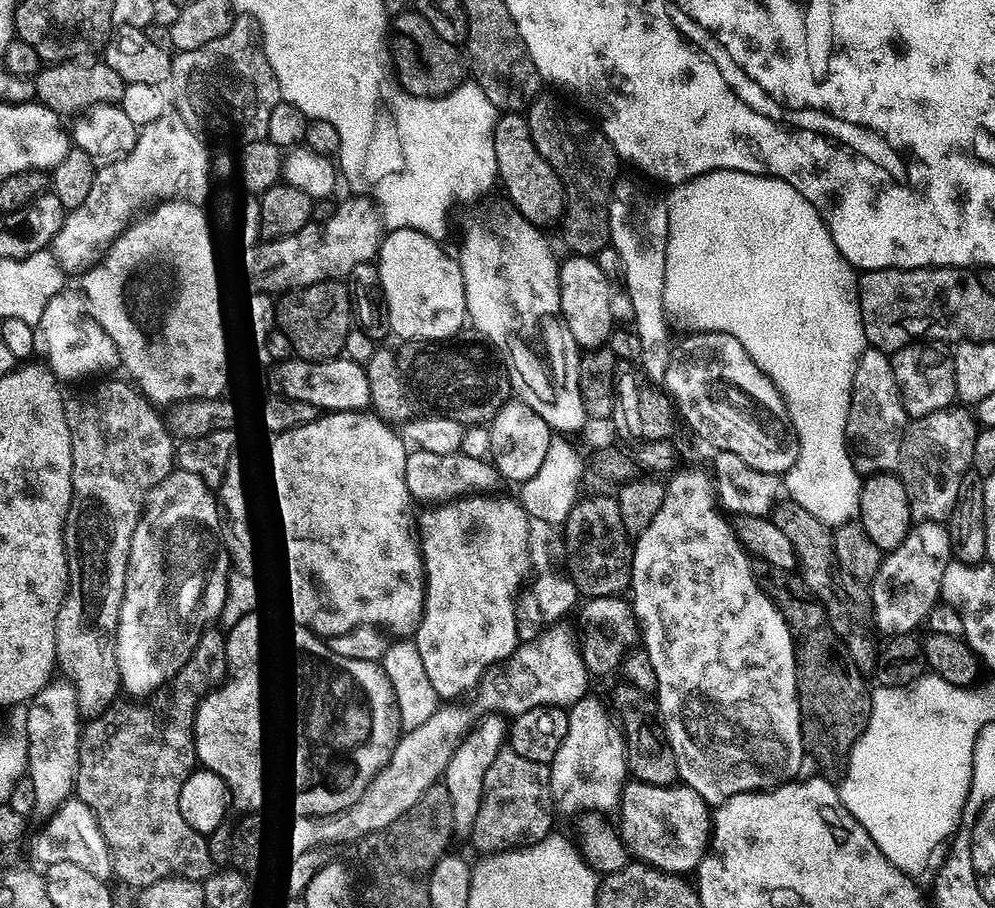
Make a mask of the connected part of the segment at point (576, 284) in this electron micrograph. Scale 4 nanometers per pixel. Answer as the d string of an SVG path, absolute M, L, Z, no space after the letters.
M569 255L560 266L560 312L581 349L607 345L614 331L612 324L612 288L608 276L591 256Z

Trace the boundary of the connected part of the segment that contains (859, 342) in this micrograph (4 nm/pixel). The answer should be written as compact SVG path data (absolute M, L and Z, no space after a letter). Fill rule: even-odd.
M714 170L685 184L677 184L667 193L669 210L668 241L666 242L666 282L664 283L664 308L668 311L668 319L677 329L685 328L685 333L721 332L730 334L746 346L746 354L758 362L762 371L776 383L776 388L784 395L788 413L798 438L798 458L788 472L783 473L782 488L787 499L793 500L803 509L818 518L827 526L837 526L857 519L859 510L859 494L862 481L861 473L857 472L853 453L848 443L848 415L850 414L850 398L854 370L858 370L860 355L864 352L866 341L862 330L862 314L856 293L857 269L841 254L838 246L834 246L834 238L828 232L824 220L817 210L790 182L778 179L777 176L759 176L738 170Z

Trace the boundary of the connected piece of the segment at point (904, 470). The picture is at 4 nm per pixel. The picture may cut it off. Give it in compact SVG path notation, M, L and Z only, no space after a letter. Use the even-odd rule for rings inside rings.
M953 406L943 408L934 414L917 416L904 429L904 437L900 443L900 463L898 475L905 487L909 498L910 514L913 521L932 520L935 522L947 521L949 514L954 510L954 502L958 498L958 486L962 486L962 474L970 471L974 458L974 442L978 431L977 421L965 407Z

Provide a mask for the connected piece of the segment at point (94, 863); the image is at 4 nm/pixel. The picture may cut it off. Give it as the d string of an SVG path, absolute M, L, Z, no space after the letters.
M71 796L43 824L42 828L30 840L30 854L41 866L58 865L68 861L72 865L82 866L94 877L106 880L111 877L111 857L96 825L96 817L78 796Z

